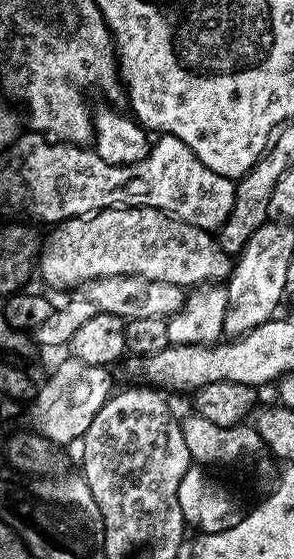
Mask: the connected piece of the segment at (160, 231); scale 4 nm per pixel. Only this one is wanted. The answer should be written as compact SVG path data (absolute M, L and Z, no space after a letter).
M127 206L112 210L97 210L85 218L69 218L57 223L50 235L45 235L36 263L37 273L54 290L81 288L87 282L108 276L144 276L148 280L164 280L183 288L197 288L207 284L222 284L229 279L232 258L220 248L217 237L209 230L201 230L192 224L153 210L147 206Z

